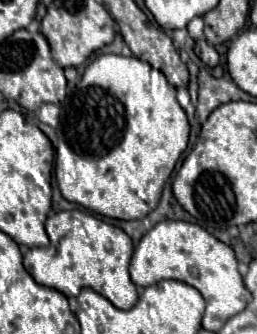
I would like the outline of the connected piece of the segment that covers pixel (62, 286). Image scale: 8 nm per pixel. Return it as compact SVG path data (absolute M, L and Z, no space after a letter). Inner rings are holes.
M74 209L52 213L46 221L46 233L50 245L46 249L30 249L24 255L24 267L36 283L52 287L66 297L76 297L82 287L90 287L118 309L130 309L136 305L138 289L128 275L132 239L120 227Z

